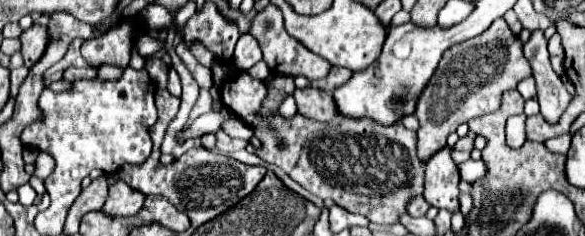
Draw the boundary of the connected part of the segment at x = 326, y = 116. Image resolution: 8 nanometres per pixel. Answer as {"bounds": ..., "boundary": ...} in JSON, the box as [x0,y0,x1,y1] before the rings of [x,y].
{"bounds":[295,88,335,122],"boundary":[[[303,88],[295,90],[295,102],[297,102],[297,112],[309,120],[319,120],[319,122],[329,122],[335,112],[335,104],[329,92],[317,90],[317,88]]]}

